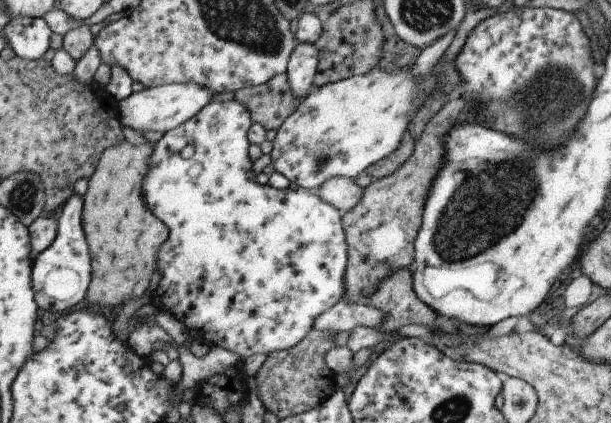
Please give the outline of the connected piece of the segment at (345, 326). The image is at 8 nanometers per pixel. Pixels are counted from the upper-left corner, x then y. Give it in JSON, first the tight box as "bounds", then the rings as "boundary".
{"bounds":[311,300,384,331],"boundary":[[[338,300],[312,321],[311,328],[316,331],[324,329],[341,331],[364,326],[374,330],[381,324],[384,316],[384,312],[376,307],[369,307],[362,303],[349,305],[344,300]]]}

